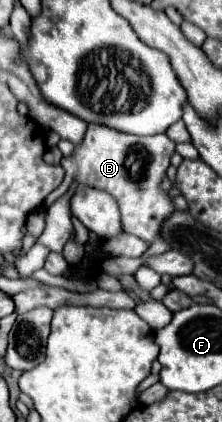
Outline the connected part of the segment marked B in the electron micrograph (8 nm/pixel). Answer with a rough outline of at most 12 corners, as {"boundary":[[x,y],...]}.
{"boundary":[[90,123],[64,179],[116,199],[122,231],[152,243],[176,209],[160,187],[176,143]]}

